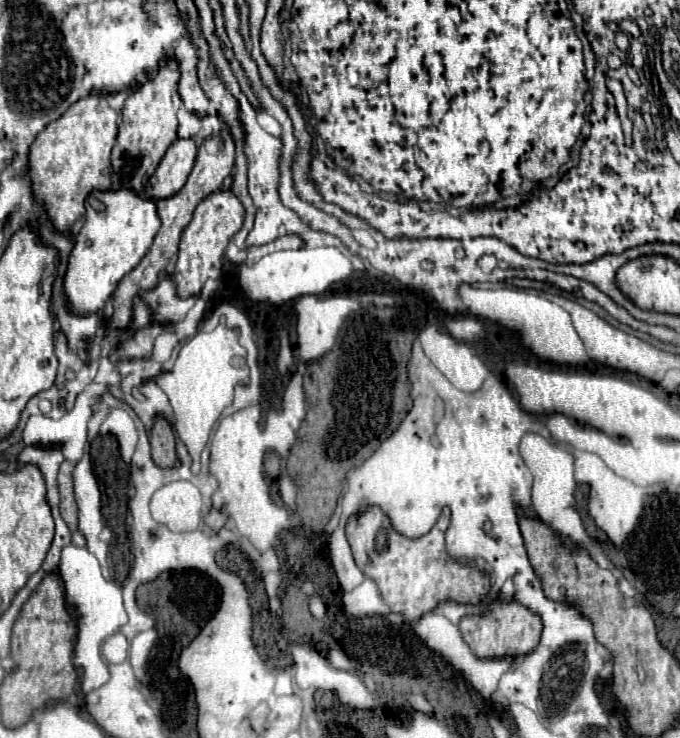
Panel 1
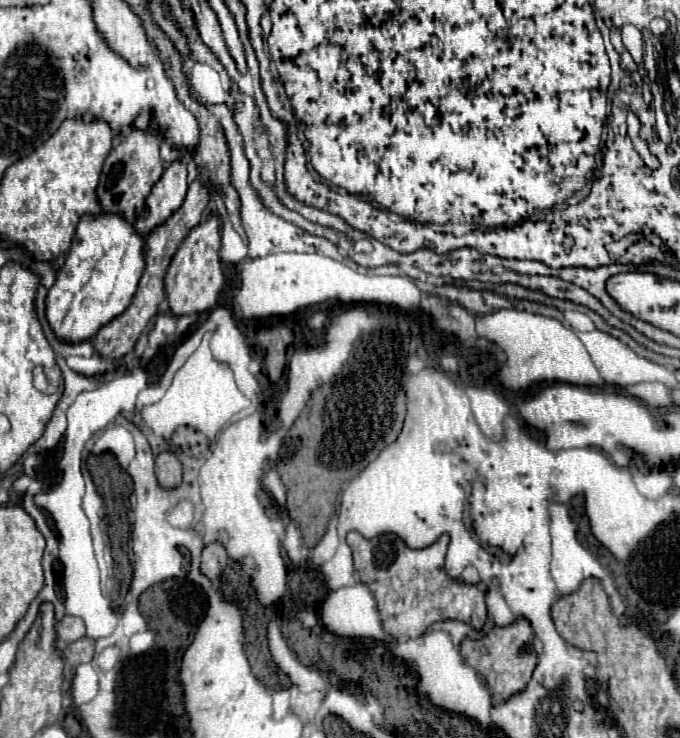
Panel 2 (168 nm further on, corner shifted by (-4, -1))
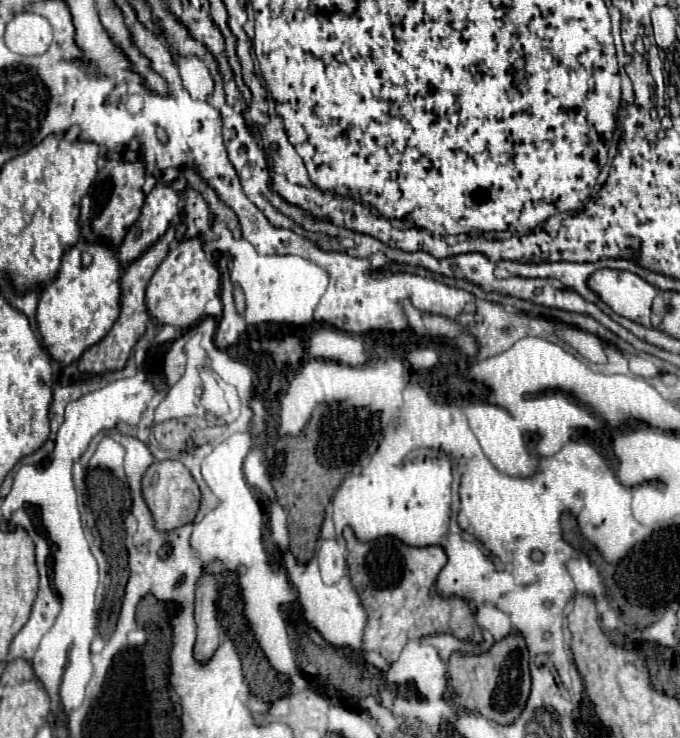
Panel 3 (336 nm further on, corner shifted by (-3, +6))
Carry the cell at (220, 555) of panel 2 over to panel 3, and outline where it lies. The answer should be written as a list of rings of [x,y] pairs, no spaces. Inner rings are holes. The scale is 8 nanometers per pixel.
[[[204,573],[198,581],[196,603],[194,603],[194,619],[198,627],[194,657],[198,663],[208,663],[208,659],[220,645],[220,625],[214,611],[214,599],[216,599],[214,577]]]

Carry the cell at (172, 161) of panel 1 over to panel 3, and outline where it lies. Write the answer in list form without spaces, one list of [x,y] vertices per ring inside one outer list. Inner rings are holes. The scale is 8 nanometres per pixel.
[[[160,183],[152,189],[150,195],[146,195],[140,219],[130,227],[128,235],[118,247],[120,263],[124,263],[124,269],[132,261],[136,261],[144,251],[148,251],[148,247],[152,247],[178,219],[178,201],[180,195],[172,187]]]

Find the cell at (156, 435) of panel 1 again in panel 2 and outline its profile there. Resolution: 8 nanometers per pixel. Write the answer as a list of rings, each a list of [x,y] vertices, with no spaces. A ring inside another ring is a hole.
[[[161,452],[155,458],[155,474],[161,486],[173,488],[181,482],[181,462],[173,452]]]

